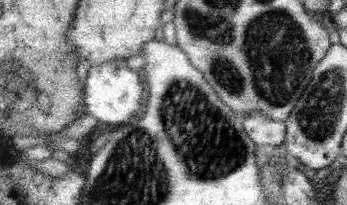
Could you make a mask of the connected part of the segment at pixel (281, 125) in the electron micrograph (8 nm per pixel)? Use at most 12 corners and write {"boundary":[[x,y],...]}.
{"boundary":[[263,112],[243,125],[258,147],[274,151],[287,139],[287,123]]}

